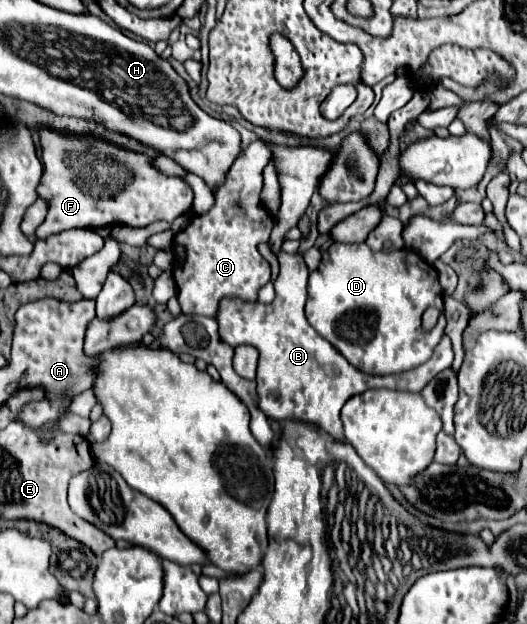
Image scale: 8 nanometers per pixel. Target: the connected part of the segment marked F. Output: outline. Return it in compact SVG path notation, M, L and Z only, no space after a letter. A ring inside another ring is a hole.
M39 128L43 176L37 196L47 202L47 218L35 236L45 240L71 228L105 228L129 226L145 228L157 220L173 222L193 204L191 186L177 178L165 176L151 166L151 158L123 150L97 136L61 134L51 128ZM123 168L127 168L127 184L123 184Z

